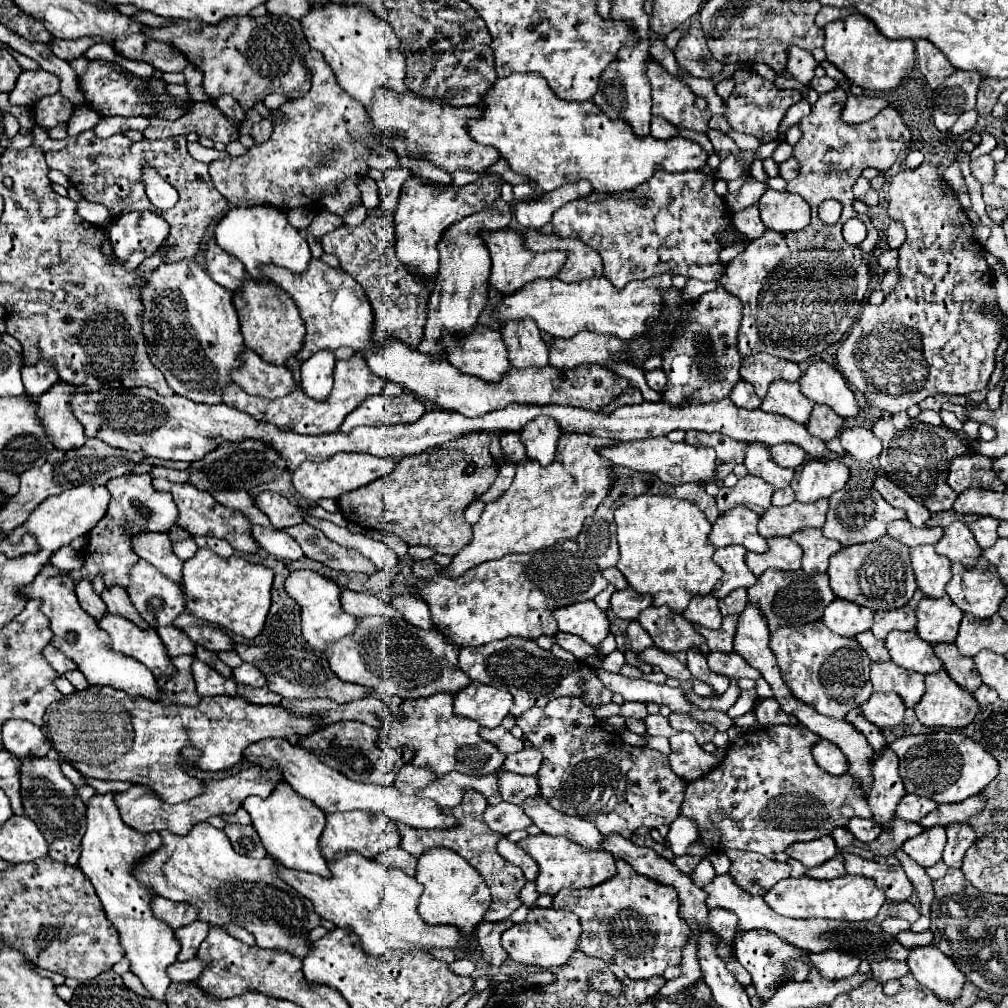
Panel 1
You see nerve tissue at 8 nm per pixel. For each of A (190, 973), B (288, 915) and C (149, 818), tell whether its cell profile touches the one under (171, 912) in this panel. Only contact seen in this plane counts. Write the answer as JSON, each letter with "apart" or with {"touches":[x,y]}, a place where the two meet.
{"A":"apart","B":{"touches":[181,901]},"C":"apart"}

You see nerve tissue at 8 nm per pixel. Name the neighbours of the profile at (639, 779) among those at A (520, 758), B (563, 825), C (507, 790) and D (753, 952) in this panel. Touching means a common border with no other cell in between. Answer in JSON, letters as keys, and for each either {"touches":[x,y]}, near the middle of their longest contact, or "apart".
{"A":{"touches":[541,759]},"B":{"touches":[570,814]},"C":{"touches":[538,784]},"D":"apart"}

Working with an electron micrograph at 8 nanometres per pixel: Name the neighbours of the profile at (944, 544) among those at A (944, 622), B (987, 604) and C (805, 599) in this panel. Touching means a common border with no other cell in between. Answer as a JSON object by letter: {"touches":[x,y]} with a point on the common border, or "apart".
{"A":"apart","B":{"touches":[966,565]},"C":"apart"}

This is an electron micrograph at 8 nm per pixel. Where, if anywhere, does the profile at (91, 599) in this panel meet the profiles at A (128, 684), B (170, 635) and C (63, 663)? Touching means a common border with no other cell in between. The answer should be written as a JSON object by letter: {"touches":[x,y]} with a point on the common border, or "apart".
{"A":{"touches":[81,606]},"B":"apart","C":"apart"}

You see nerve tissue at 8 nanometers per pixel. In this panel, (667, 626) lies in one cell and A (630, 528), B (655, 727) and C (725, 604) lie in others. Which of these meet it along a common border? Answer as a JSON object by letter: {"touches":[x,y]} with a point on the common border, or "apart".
{"A":{"touches":[669,608]},"B":"apart","C":"apart"}

